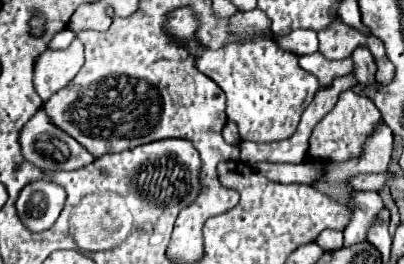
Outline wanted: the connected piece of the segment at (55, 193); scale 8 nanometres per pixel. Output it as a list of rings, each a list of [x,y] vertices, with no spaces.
[[[54,181],[28,183],[16,201],[20,219],[32,231],[50,229],[66,203],[66,191]]]

